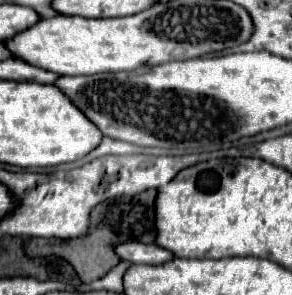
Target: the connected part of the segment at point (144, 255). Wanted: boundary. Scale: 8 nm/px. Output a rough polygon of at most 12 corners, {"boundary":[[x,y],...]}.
{"boundary":[[117,244],[121,260],[163,264],[173,258],[155,244]]}

